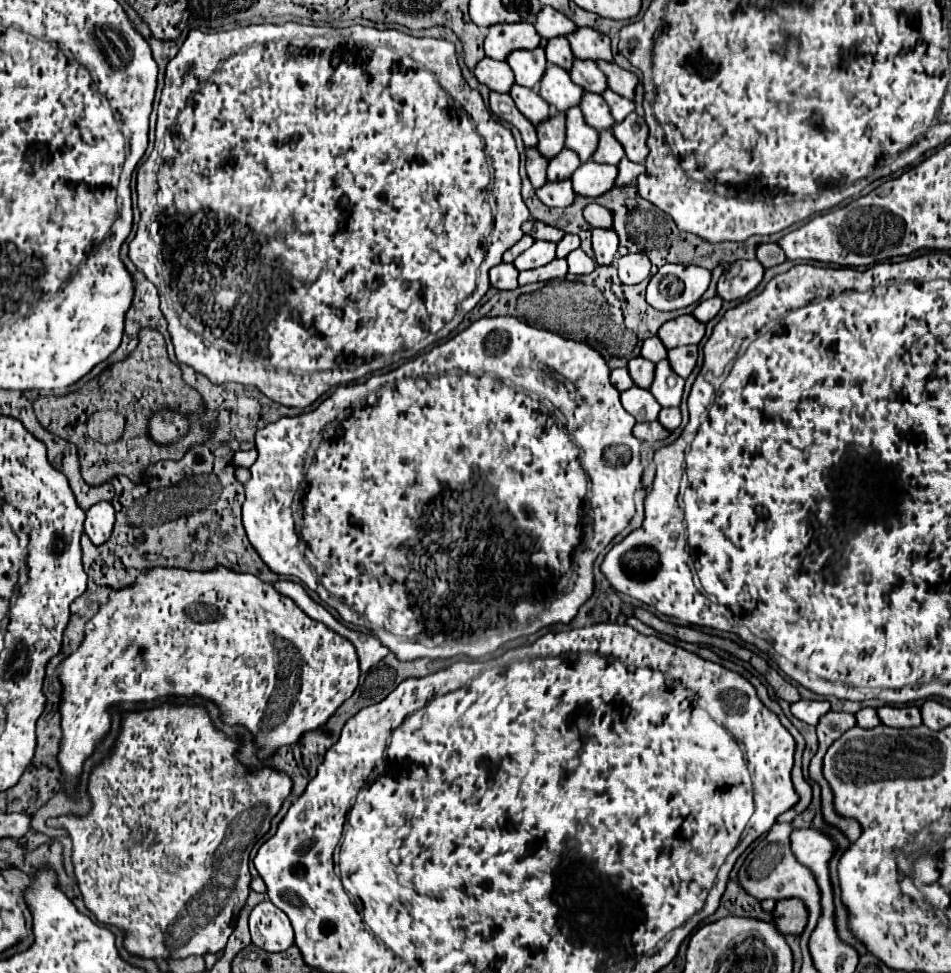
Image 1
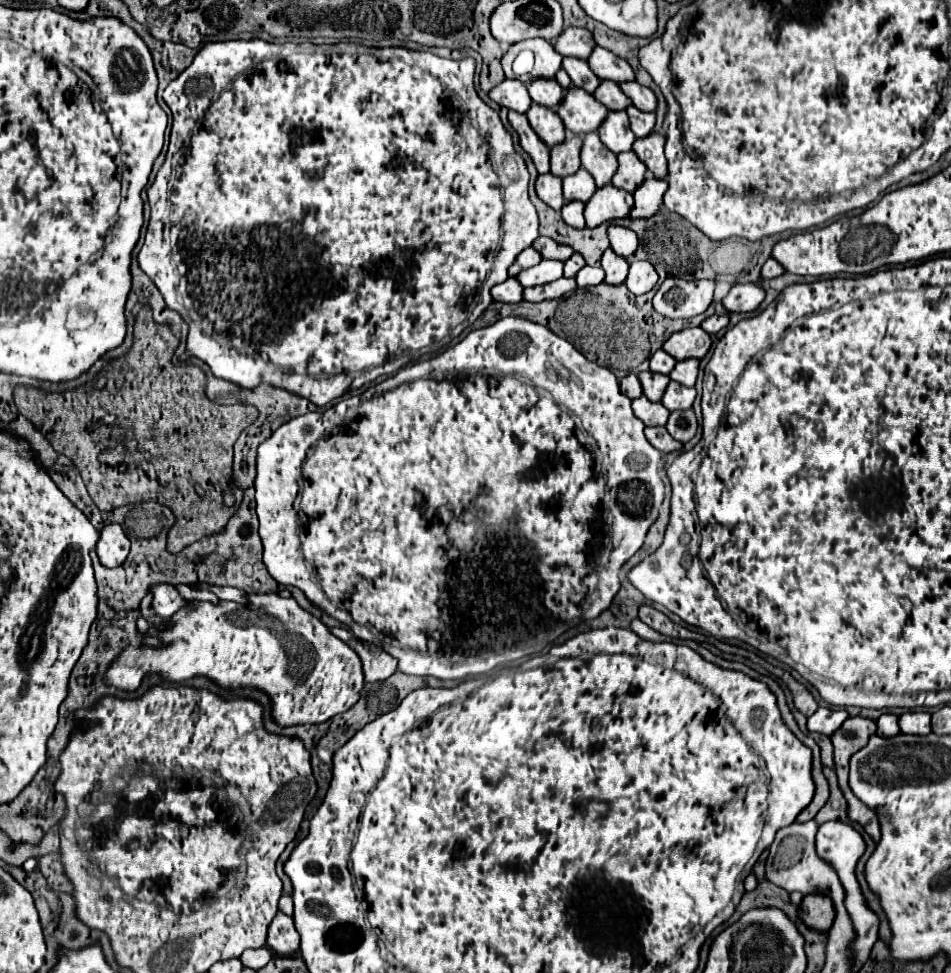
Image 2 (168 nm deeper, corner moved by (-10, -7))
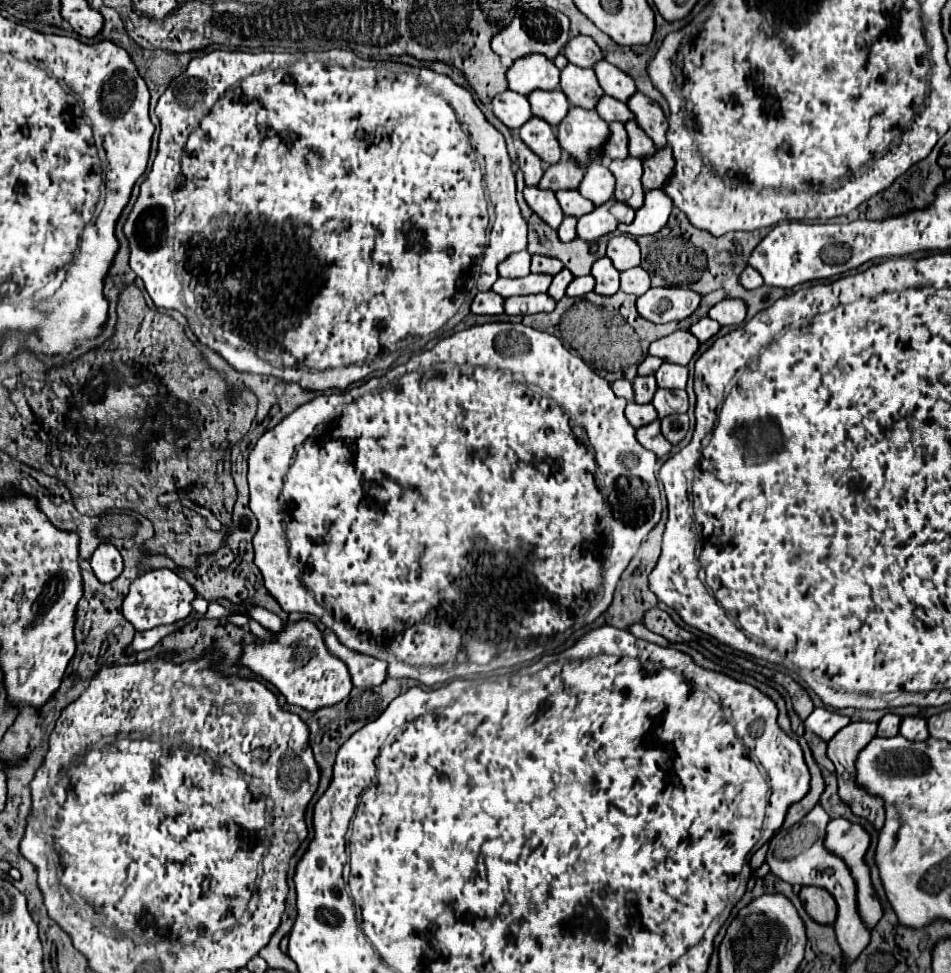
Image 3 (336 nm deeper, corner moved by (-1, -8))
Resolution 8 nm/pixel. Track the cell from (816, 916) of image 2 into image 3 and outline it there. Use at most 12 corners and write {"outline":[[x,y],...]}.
{"outline":[[815,886],[801,888],[807,914],[817,924],[833,924],[837,906]]}

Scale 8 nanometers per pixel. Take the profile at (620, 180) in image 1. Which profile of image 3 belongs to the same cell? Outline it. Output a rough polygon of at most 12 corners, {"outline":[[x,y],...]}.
{"outline":[[647,190],[631,224],[619,232],[655,234],[667,224],[671,200],[661,190]]}

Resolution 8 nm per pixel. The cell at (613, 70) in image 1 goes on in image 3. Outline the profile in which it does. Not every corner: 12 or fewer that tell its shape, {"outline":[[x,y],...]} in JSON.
{"outline":[[641,92],[627,106],[655,146],[665,146],[667,118]]}

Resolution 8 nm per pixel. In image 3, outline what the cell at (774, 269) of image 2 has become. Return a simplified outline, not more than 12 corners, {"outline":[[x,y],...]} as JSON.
{"outline":[[747,266],[739,280],[745,288],[753,290],[763,284],[757,270]]}

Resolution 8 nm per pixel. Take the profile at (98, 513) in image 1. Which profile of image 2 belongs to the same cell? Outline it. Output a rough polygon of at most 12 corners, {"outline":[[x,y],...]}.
{"outline":[[106,525],[96,545],[98,559],[112,569],[126,561],[130,539],[120,525]]}

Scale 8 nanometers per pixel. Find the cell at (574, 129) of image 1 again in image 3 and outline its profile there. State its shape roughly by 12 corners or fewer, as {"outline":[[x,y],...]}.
{"outline":[[591,150],[579,192],[597,206],[613,198],[615,178]]}

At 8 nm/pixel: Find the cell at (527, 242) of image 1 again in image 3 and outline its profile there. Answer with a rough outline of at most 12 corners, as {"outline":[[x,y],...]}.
{"outline":[[529,252],[511,254],[499,264],[501,278],[529,274]]}

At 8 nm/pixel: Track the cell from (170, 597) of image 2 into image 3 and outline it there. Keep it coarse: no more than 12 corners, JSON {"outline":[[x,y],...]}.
{"outline":[[167,568],[139,576],[123,602],[135,630],[187,618],[193,588]]}

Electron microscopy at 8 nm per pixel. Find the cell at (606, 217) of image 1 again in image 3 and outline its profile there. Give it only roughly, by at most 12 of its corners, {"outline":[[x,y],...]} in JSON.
{"outline":[[629,234],[611,236],[607,256],[617,270],[641,262],[639,246]]}

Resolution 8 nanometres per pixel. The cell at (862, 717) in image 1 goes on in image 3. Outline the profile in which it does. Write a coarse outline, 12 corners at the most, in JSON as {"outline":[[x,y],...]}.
{"outline":[[885,714],[879,720],[877,736],[895,736],[901,718]]}

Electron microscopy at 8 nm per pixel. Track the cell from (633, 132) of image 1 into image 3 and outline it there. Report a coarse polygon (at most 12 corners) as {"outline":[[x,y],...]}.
{"outline":[[671,148],[643,158],[643,188],[661,188],[673,170]]}

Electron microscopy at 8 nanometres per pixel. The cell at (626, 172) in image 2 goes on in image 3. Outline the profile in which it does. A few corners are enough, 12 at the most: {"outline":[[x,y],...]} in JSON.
{"outline":[[639,158],[613,160],[615,200],[643,204]]}

